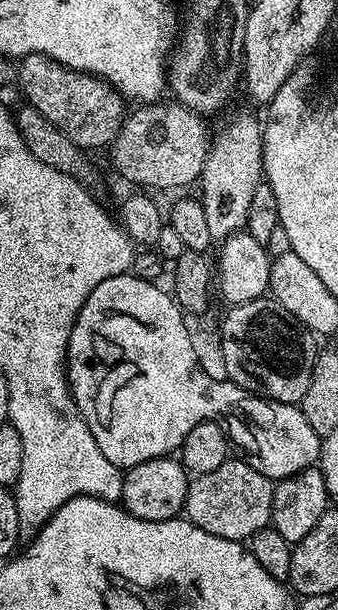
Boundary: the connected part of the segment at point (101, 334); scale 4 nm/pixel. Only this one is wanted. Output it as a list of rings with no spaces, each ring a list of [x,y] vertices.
[[[134,272],[101,280],[101,284],[93,288],[89,300],[85,300],[71,329],[65,363],[67,384],[71,387],[79,414],[85,424],[89,424],[93,440],[97,440],[97,448],[105,452],[105,460],[120,468],[130,468],[145,460],[166,458],[178,451],[185,436],[189,436],[190,429],[197,424],[232,418],[235,422],[247,422],[248,430],[239,434],[239,450],[243,453],[240,455],[257,468],[261,476],[278,480],[312,469],[319,461],[321,436],[313,432],[302,409],[290,402],[274,402],[250,394],[230,380],[218,382],[210,378],[199,366],[195,342],[187,331],[188,319],[174,297],[161,286],[146,282]]]

